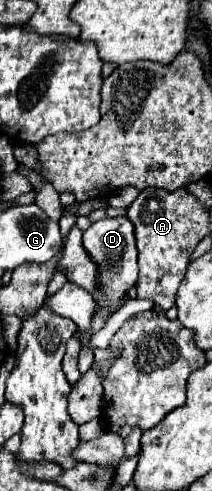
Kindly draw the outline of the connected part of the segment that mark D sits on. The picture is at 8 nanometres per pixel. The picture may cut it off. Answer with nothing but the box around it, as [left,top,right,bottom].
[83,217,139,311]

